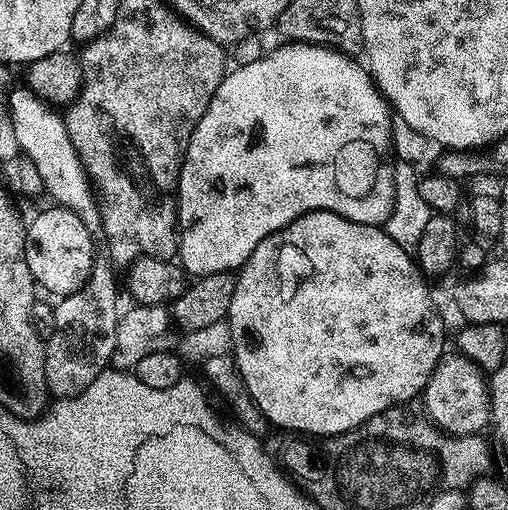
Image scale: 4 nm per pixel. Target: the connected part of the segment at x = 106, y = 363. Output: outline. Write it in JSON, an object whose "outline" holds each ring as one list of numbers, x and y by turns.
{"outline":[[97,250,93,253,93,269,89,281,77,292,69,296,60,297,54,307,55,328,54,333,45,340,45,373,47,386,54,397,78,396,101,372,110,367,113,351,116,346,116,328,119,317,117,310,117,280,113,277,112,268,115,261,108,251]]}

